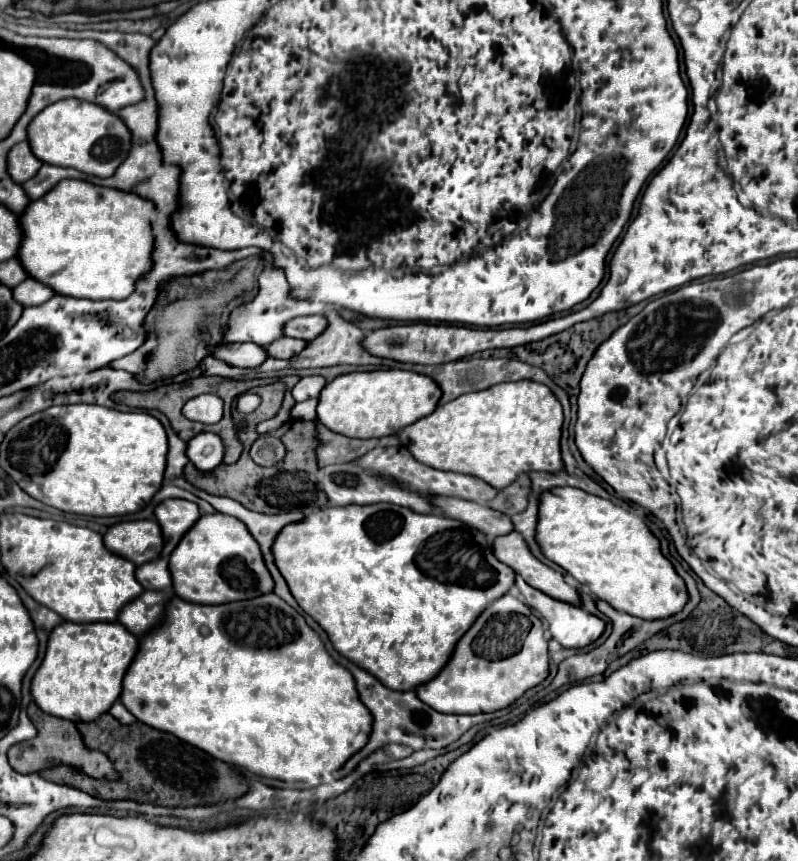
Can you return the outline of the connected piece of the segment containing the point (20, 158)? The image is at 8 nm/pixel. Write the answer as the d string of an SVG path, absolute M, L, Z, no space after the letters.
M21 142L21 144L15 144L13 150L9 152L7 164L9 164L9 174L13 176L13 180L23 184L39 172L43 162L31 152L29 142Z

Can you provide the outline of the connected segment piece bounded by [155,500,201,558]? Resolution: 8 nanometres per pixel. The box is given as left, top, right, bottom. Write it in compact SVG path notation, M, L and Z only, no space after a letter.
M165 500L155 508L155 518L161 524L165 536L165 552L161 556L169 558L169 554L175 550L185 532L201 518L201 512L195 502Z

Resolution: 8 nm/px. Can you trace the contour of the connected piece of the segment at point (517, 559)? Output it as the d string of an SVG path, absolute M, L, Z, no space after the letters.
M511 532L511 534L497 538L493 544L493 550L495 550L495 556L501 562L509 564L515 570L515 574L523 576L529 586L533 586L561 602L569 602L575 606L581 604L577 590L565 582L561 572L557 572L557 570L549 568L547 564L543 564L541 560L537 560L531 554L527 542L523 540L523 536L519 532Z

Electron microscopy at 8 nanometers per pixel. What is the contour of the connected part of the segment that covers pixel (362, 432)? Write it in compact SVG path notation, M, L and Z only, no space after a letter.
M373 370L373 372L349 372L329 382L317 406L317 420L343 436L351 438L381 438L403 430L415 420L431 414L439 400L441 388L435 380L413 370Z

